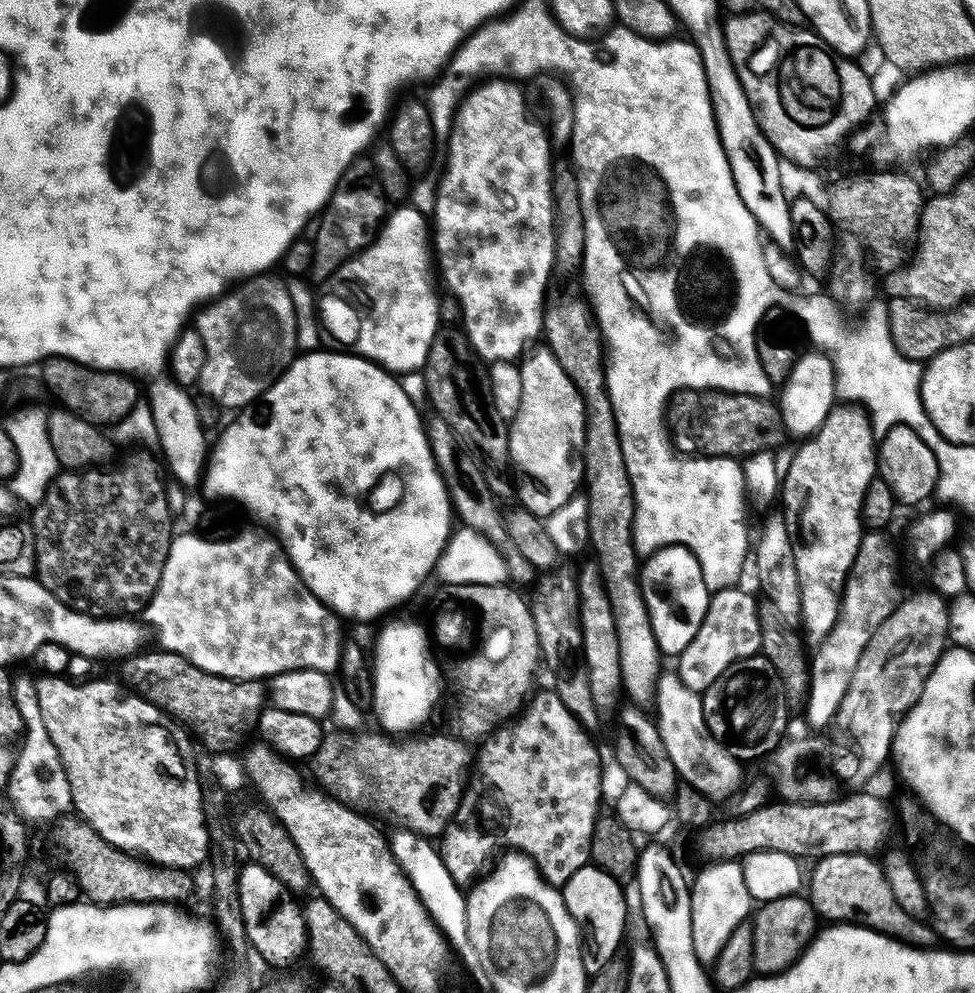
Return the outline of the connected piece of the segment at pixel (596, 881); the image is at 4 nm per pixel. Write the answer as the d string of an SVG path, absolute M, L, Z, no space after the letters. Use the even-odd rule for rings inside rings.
M589 866L578 870L578 874L574 874L574 878L570 878L570 882L562 889L566 906L576 919L576 925L580 927L580 938L584 949L584 968L589 977L598 975L611 960L617 959L619 952L616 951L619 950L620 943L624 940L624 931L628 928L628 900L624 897L620 886L622 886L621 881L613 877L610 872L603 868Z

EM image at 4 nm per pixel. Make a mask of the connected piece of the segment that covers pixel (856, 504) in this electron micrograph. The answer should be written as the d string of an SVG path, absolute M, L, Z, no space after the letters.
M836 406L825 418L824 424L796 452L796 457L792 460L792 465L788 468L782 480L782 500L784 498L784 508L782 515L786 526L790 530L790 538L794 546L794 558L804 556L804 550L814 552L814 556L828 558L828 582L822 580L822 586L826 588L836 588L843 593L846 588L846 580L838 574L838 552L836 551L836 528L856 528L862 524L862 517L866 512L866 497L869 488L878 476L878 437L873 432L873 421L871 415L860 406Z

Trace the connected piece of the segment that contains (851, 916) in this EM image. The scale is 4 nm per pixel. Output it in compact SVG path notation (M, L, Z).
M841 854L839 856L826 856L819 861L820 864L810 876L816 879L816 893L810 896L812 906L816 909L817 917L828 919L840 926L859 926L868 928L871 932L882 932L885 936L893 937L911 947L932 950L937 947L938 937L923 919L906 914L902 906L898 906L898 898L894 898L894 890L890 890L890 882L886 882L886 874L879 863L872 861L868 854Z

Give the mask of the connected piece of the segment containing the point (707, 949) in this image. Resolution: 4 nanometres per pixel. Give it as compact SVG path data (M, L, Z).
M723 862L705 869L691 885L692 933L696 960L712 966L718 954L722 954L722 946L730 942L730 934L734 934L734 930L738 930L738 926L742 926L753 915L754 901L746 886L744 869L739 863Z

